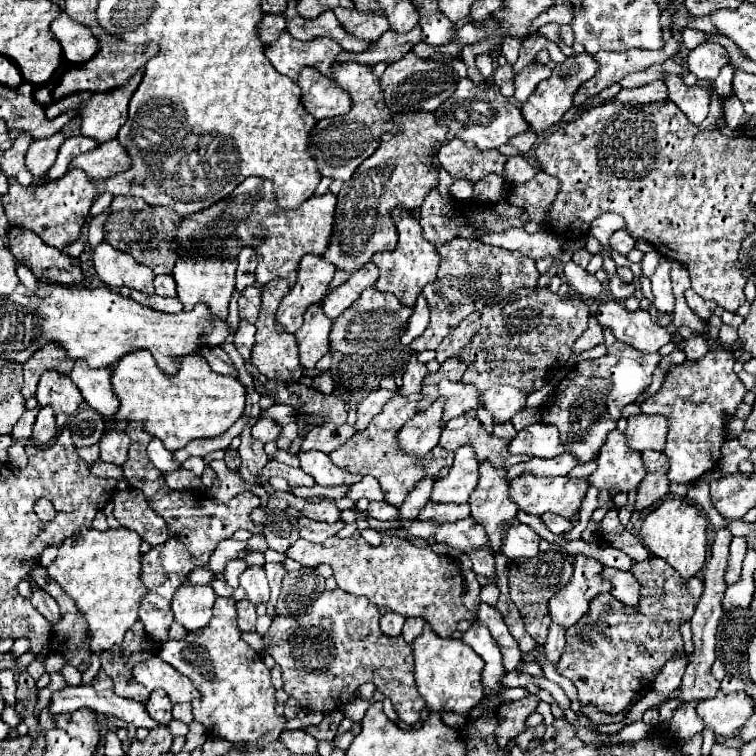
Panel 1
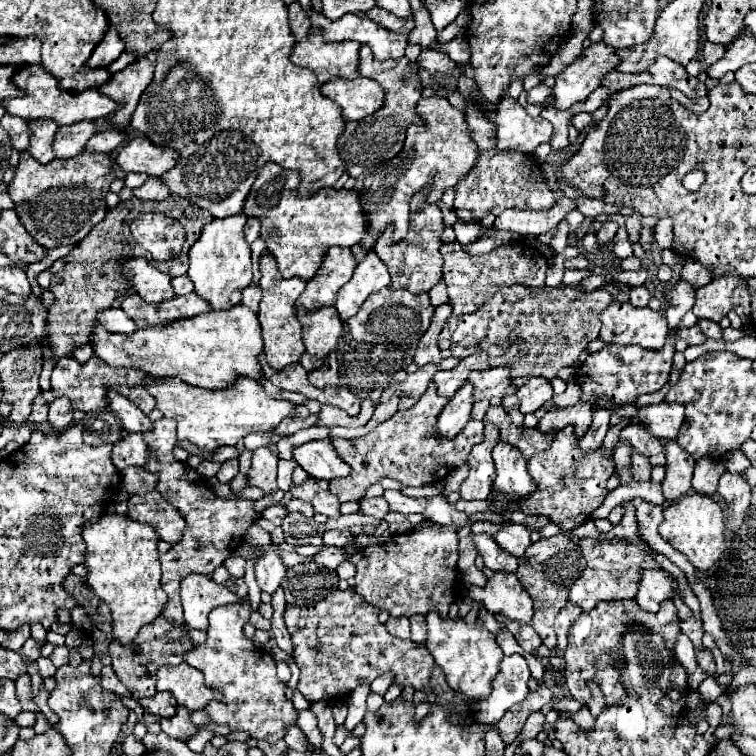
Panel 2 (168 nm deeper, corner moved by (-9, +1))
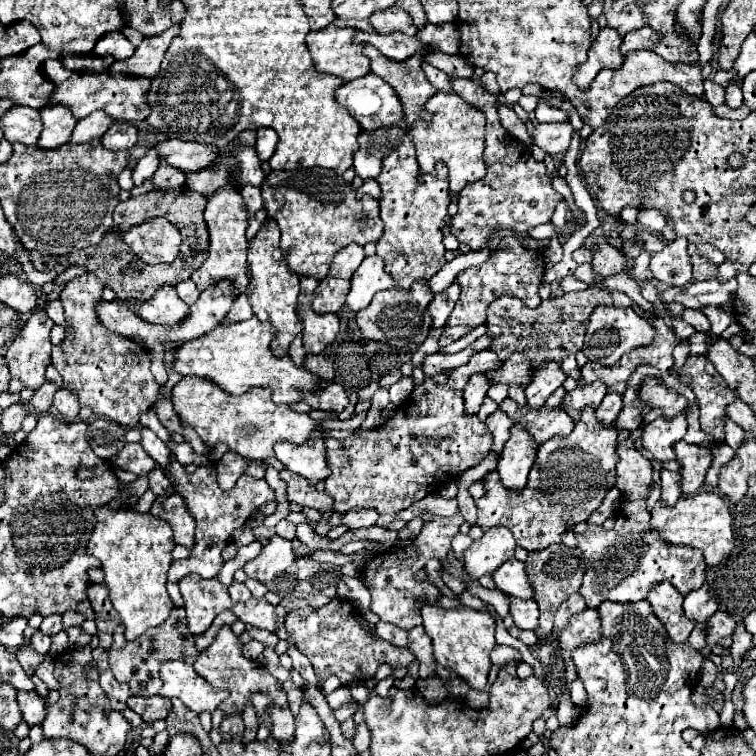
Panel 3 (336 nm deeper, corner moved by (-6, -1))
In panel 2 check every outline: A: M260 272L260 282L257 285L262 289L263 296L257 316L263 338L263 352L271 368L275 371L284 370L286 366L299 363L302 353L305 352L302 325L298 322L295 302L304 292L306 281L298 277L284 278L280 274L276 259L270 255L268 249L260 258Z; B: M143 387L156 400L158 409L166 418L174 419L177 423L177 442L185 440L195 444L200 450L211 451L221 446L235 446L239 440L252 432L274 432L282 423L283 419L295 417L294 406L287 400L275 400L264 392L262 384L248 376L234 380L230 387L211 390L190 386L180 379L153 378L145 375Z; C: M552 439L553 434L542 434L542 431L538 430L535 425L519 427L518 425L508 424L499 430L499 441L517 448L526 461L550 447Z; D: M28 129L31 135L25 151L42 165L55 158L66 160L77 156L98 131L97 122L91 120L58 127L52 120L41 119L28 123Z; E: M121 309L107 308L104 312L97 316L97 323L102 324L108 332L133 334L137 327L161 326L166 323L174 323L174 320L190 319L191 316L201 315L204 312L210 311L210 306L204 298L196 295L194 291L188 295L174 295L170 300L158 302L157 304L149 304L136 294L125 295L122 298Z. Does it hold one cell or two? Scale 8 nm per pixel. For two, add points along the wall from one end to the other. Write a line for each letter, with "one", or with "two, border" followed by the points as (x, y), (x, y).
A: one
B: one
C: one
D: two, border (59, 127), (51, 141), (51, 148), (55, 157)
E: two, border (121, 308), (129, 317), (137, 326)

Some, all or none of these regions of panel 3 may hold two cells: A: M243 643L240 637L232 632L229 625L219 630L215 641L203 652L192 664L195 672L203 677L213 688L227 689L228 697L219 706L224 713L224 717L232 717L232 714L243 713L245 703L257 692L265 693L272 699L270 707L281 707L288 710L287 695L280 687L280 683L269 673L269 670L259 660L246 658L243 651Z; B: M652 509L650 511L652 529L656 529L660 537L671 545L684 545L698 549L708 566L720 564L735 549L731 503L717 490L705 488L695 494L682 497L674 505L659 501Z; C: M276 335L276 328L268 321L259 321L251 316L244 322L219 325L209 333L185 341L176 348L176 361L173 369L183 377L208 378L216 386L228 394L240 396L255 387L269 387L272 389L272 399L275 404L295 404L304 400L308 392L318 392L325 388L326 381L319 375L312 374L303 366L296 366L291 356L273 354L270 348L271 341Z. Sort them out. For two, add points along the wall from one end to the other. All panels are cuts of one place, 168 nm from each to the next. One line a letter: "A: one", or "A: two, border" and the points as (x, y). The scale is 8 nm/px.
A: one
B: one
C: one

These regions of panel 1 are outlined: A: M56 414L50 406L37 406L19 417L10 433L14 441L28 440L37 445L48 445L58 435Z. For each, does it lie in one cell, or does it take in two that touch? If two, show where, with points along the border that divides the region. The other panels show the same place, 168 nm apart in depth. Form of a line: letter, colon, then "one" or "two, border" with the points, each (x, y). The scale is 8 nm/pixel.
A: two, border (41, 408), (32, 426), (31, 440)

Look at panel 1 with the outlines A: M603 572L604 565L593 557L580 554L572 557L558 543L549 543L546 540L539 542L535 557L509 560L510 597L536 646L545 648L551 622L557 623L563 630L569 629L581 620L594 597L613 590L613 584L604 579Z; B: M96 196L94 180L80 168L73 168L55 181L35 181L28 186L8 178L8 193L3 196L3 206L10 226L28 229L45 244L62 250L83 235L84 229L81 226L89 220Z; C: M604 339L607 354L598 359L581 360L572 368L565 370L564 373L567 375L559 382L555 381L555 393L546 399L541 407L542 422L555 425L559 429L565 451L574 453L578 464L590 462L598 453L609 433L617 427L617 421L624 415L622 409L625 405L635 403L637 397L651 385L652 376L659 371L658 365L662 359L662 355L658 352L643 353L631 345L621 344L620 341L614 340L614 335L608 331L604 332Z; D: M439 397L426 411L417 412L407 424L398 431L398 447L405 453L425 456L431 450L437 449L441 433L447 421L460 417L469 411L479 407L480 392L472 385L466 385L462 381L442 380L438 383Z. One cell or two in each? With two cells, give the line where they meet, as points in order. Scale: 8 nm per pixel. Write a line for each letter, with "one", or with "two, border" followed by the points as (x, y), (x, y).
A: two, border (573, 557), (571, 560), (573, 570), (568, 581), (547, 604), (552, 621)
B: one
C: one
D: two, border (439, 396), (442, 396), (445, 400), (443, 407), (443, 420), (445, 422)

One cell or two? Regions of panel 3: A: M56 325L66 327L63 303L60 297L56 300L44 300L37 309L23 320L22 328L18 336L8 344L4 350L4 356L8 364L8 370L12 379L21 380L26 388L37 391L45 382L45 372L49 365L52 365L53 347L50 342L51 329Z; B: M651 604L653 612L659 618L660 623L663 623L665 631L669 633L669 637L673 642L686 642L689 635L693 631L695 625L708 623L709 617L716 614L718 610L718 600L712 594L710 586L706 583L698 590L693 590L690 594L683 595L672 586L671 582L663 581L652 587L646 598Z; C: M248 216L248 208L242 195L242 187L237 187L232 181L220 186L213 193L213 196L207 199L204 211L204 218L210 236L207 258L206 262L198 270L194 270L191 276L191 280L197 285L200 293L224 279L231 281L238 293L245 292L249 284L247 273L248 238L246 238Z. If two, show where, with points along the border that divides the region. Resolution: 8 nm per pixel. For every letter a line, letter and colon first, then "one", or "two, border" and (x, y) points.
A: two, border (43, 303), (46, 314), (56, 324)
B: two, border (684, 595), (683, 613), (696, 624)
C: one

